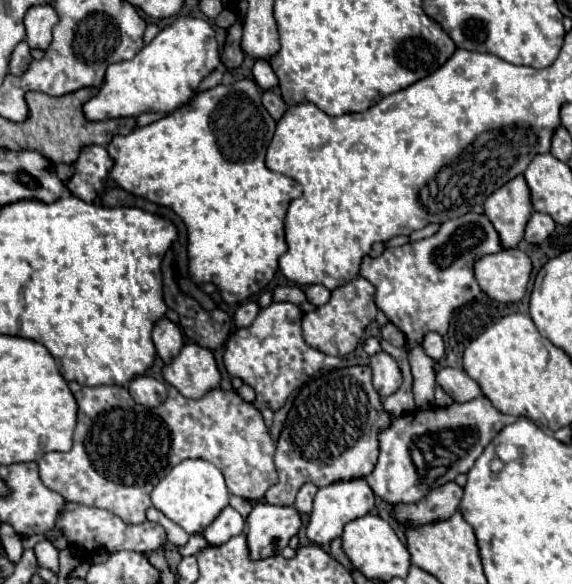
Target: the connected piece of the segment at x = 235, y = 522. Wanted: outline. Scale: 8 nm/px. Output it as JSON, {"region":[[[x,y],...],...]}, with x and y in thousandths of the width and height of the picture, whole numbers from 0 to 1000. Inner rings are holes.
{"region":[[[393,868],[379,889],[355,909],[355,920],[365,926],[365,933],[390,933],[411,916],[421,916],[428,909],[428,889],[407,872]]]}

